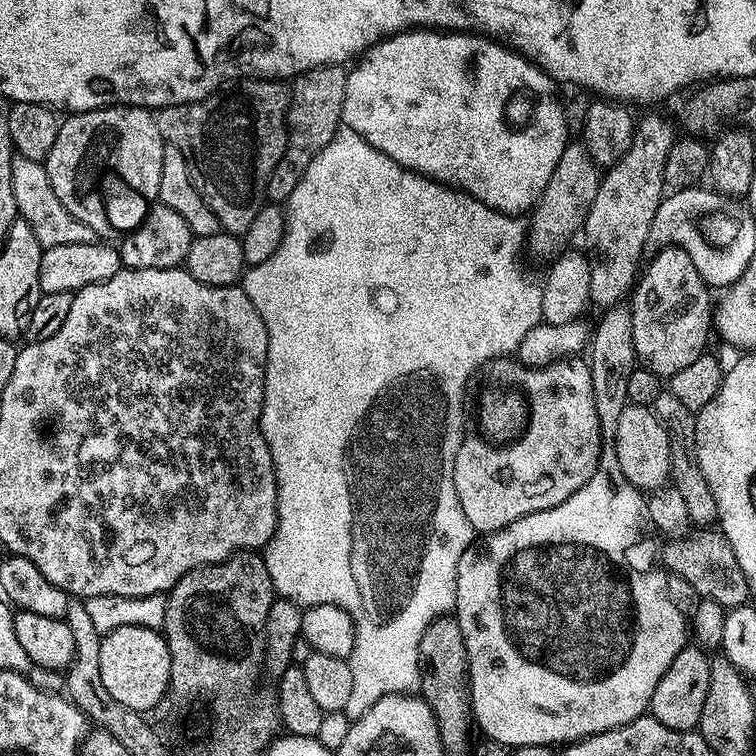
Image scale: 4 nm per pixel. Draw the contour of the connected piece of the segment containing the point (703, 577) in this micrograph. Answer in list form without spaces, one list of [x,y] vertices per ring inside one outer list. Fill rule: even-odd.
[[[719,530],[692,531],[687,533],[688,540],[672,538],[668,545],[663,545],[663,567],[673,576],[686,578],[697,597],[718,602],[725,610],[749,603],[748,583],[742,574],[742,566],[738,566],[738,558],[734,558],[734,550],[724,533]]]

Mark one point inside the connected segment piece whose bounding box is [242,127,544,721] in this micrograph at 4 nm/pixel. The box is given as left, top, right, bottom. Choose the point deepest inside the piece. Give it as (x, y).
(388, 290)

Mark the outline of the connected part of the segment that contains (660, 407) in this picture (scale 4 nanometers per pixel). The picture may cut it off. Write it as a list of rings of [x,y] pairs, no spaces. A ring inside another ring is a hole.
[[[662,390],[658,394],[654,411],[668,432],[670,466],[672,467],[670,484],[674,491],[682,494],[689,521],[696,526],[715,525],[718,520],[718,502],[714,502],[714,493],[710,491],[710,486],[698,466],[696,457],[696,413],[686,410],[686,406],[682,406],[681,400],[674,398],[670,390]]]

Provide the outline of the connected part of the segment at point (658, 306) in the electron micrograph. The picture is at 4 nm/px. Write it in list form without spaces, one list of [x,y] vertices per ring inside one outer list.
[[[680,247],[662,249],[647,264],[630,296],[634,350],[643,367],[655,376],[671,378],[705,355],[708,332],[710,336],[714,328],[714,300],[708,297],[710,288],[699,276],[689,254]]]

